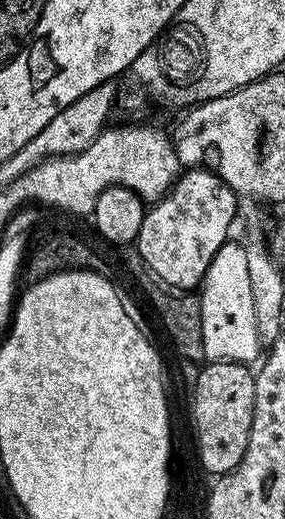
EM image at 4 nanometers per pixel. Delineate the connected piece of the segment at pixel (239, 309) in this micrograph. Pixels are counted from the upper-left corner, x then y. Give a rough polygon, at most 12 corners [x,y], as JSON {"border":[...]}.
{"border":[[245,244],[200,286],[206,357],[257,362]]}

